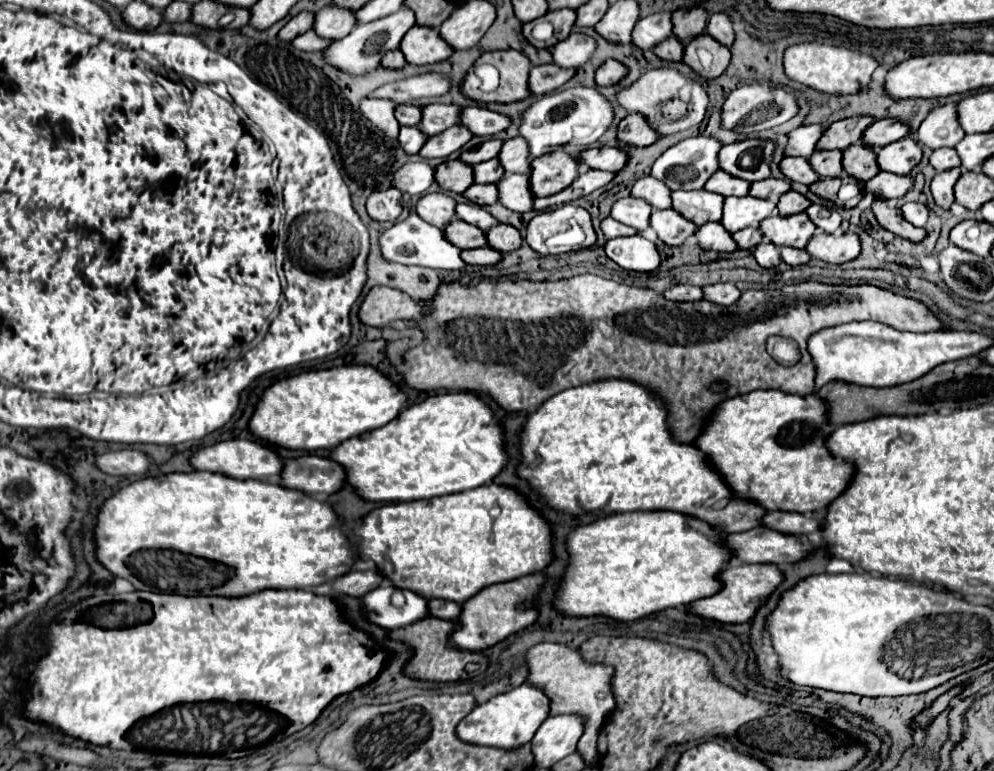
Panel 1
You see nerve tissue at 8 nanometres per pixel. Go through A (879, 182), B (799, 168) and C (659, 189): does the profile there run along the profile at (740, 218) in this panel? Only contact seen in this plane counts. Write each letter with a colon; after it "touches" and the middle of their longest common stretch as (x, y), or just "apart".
A: apart
B: apart
C: apart

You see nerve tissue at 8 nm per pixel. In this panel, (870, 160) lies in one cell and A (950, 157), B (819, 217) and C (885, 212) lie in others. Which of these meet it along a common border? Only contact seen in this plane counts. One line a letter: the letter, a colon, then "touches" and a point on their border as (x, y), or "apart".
A: apart
B: apart
C: apart

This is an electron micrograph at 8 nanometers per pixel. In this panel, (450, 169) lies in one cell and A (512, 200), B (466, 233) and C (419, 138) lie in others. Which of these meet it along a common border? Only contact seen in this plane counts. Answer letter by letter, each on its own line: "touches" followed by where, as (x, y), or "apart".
A: apart
B: apart
C: apart

